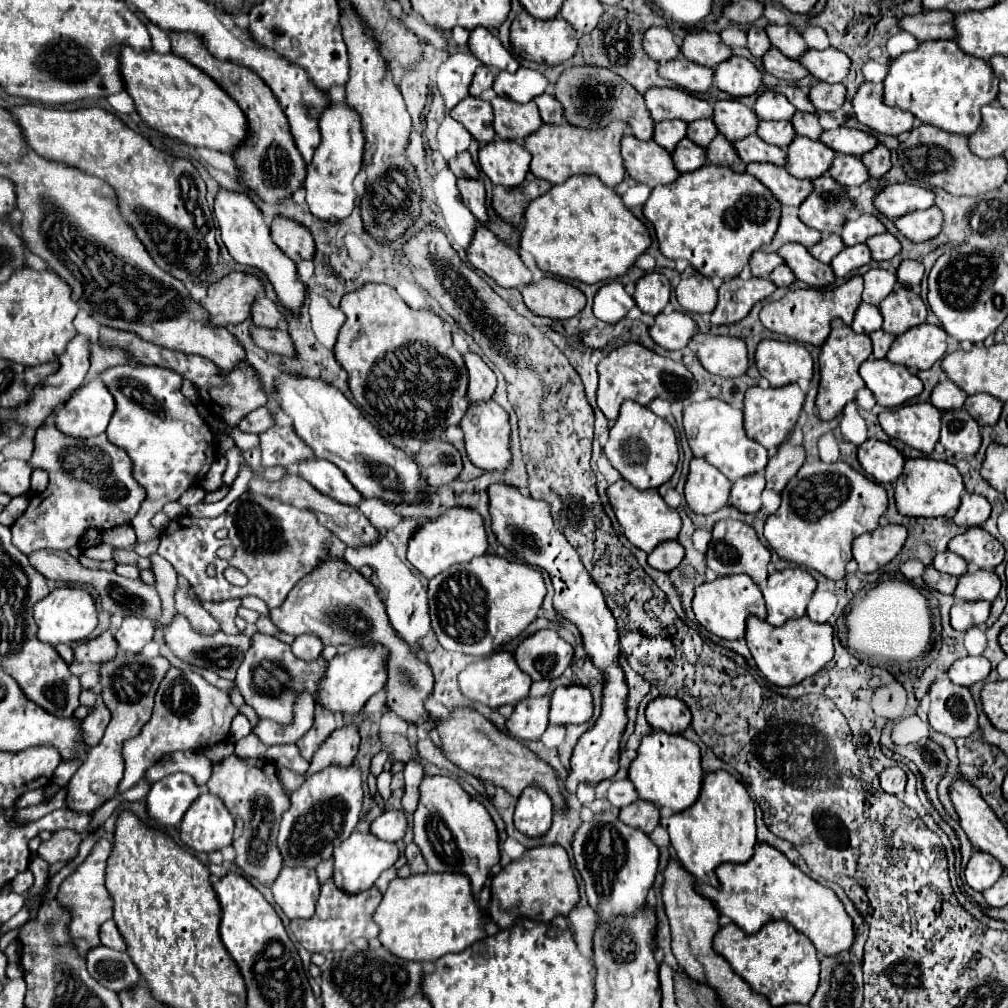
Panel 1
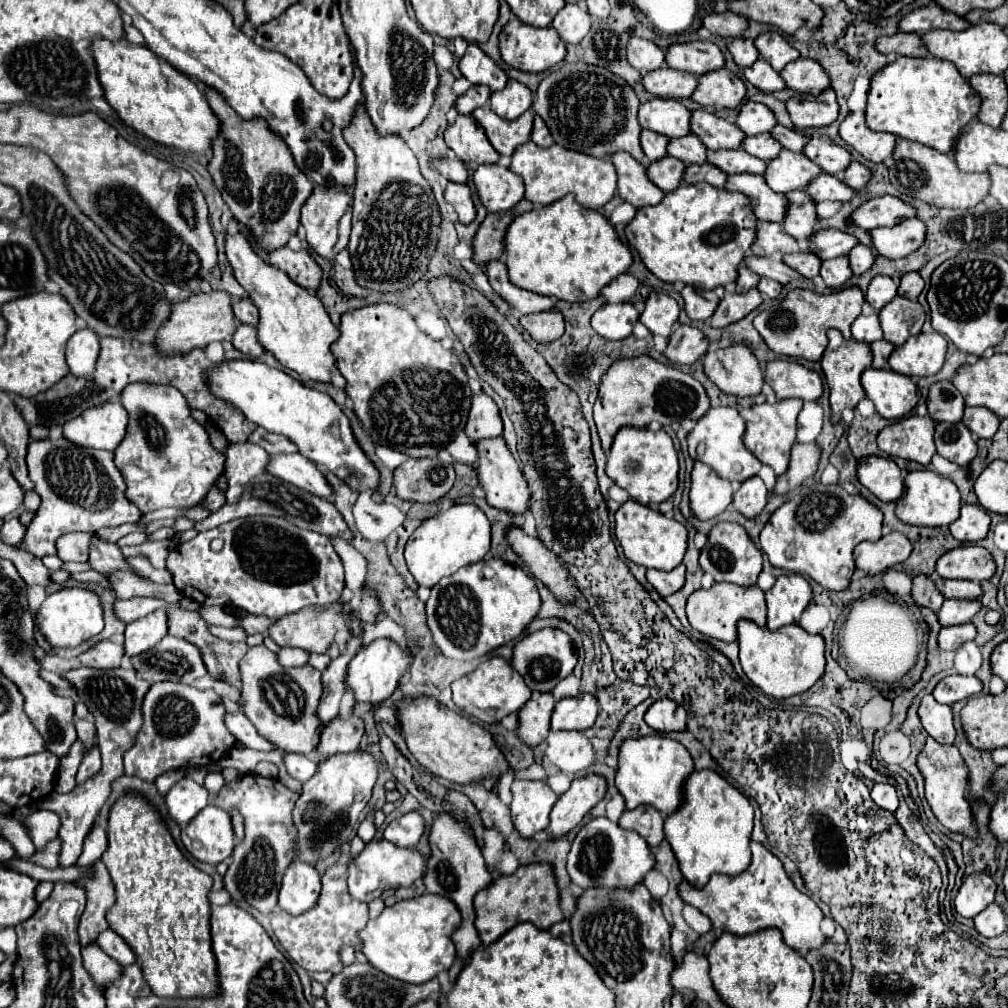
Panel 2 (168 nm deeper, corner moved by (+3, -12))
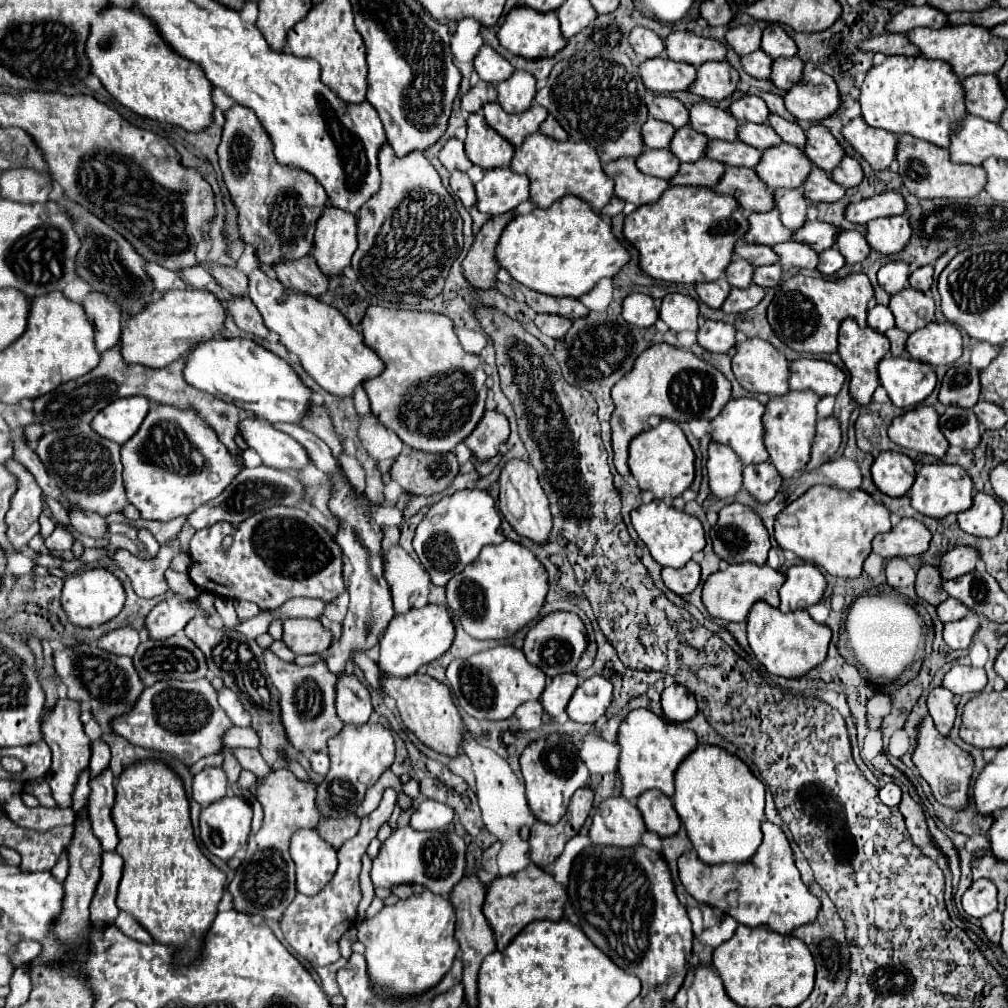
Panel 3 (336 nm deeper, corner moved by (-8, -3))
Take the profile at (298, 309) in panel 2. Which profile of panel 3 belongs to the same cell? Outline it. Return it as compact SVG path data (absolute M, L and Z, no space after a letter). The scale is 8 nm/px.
M259 269L249 273L249 297L261 311L265 325L281 337L287 351L299 357L301 367L327 393L335 397L349 397L357 385L363 385L383 373L385 363L381 357L363 343L363 335L351 327L335 307L311 295L289 291L277 279L267 277Z

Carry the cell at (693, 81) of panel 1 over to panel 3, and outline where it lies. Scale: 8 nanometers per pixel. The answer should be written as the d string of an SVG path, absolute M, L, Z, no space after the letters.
M667 55L647 59L639 65L645 87L655 93L675 93L687 89L697 75L697 69L689 63L671 61Z

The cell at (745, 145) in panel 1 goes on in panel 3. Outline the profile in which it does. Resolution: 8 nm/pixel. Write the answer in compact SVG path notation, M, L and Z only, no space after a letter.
M711 139L705 149L705 157L715 159L723 165L735 165L735 167L757 167L761 161L761 151L745 145L743 141L717 141Z

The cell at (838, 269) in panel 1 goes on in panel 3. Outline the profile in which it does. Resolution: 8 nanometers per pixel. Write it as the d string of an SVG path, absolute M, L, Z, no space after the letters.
M831 247L829 251L823 251L823 253L819 255L819 265L817 265L817 269L819 269L823 275L833 275L833 273L837 273L843 265L845 265L843 255L841 255L835 247Z

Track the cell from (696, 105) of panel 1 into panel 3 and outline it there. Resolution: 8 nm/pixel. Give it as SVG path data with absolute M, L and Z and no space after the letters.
M655 95L647 107L653 119L671 123L675 129L681 129L683 125L689 123L689 111L673 95Z

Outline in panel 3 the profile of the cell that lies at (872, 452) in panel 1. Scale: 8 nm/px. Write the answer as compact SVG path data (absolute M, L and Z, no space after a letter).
M885 451L877 455L873 467L875 487L889 497L903 497L915 481L915 461L897 451Z

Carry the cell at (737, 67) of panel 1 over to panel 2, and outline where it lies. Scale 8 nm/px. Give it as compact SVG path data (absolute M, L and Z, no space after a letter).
M728 68L708 72L700 76L698 90L692 94L692 100L696 100L702 106L724 106L724 108L736 108L746 98L746 84Z

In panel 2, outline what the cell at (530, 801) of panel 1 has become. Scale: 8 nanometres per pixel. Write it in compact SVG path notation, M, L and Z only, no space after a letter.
M514 778L512 796L514 800L510 804L510 816L514 828L522 838L532 838L536 832L548 826L550 810L556 804L558 796L546 782Z

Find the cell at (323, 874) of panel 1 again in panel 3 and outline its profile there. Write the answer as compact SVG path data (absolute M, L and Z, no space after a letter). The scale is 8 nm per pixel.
M347 815L347 817L341 817L341 819L323 817L321 823L317 825L317 829L319 829L319 833L323 835L325 841L333 843L333 847L339 849L347 839L357 835L359 825L361 825L361 821L355 815Z

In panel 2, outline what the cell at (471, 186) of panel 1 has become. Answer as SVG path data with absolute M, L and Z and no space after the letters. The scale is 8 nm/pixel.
M450 182L446 188L446 202L452 204L462 224L470 224L476 218L476 208L472 202L472 192L466 184Z

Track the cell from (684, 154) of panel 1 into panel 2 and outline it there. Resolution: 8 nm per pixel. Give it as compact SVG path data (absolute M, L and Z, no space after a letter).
M666 156L658 162L648 164L648 176L650 180L664 192L670 192L682 184L682 172L686 166L682 160L674 160L672 156Z

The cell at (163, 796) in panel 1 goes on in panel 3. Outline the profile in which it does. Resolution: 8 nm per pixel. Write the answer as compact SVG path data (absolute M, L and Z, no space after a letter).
M205 767L193 779L193 799L199 805L211 805L227 795L227 775L221 767Z

